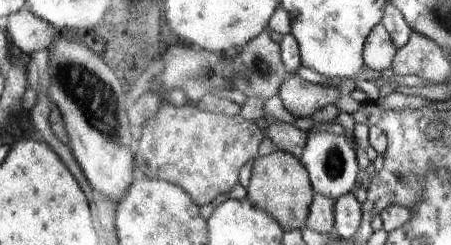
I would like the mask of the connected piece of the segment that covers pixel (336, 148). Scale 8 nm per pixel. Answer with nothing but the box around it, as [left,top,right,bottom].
[300,131,357,200]

